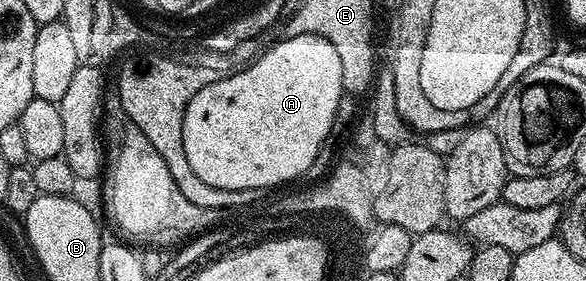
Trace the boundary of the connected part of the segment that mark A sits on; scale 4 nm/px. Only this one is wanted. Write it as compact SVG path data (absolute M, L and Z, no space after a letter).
M298 33L290 39L282 39L271 48L262 50L254 58L253 62L246 65L242 71L235 71L233 74L207 85L191 97L191 101L185 110L183 117L183 149L187 153L187 161L191 161L191 169L199 173L207 185L215 185L219 189L228 191L255 190L257 188L280 188L292 179L297 179L301 174L308 172L313 166L315 157L322 154L325 138L332 136L333 123L336 121L336 107L343 96L343 65L339 65L339 53L335 53L335 45L331 41L323 41L318 35L302 35Z

